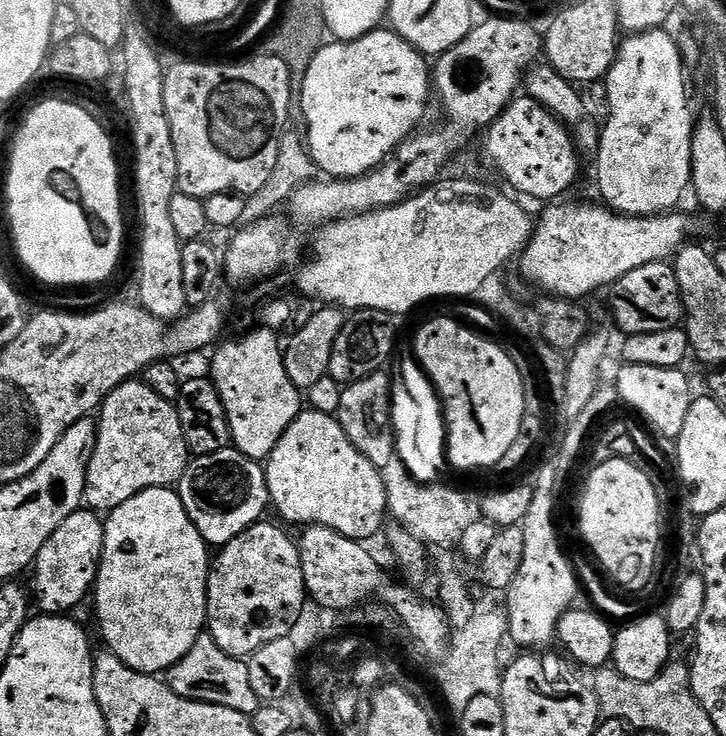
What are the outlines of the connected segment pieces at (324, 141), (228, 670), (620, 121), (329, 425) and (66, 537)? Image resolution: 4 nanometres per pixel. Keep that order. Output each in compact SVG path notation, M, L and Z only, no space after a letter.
M377 30L357 40L325 43L298 85L308 127L306 147L313 162L325 177L350 180L379 168L406 137L421 127L424 107L430 104L430 64L396 32Z
M202 634L190 646L187 654L166 673L166 683L174 694L194 702L206 702L214 706L226 706L235 712L251 714L262 707L262 702L250 687L247 663L243 659L226 654L218 642L207 634Z
M668 30L633 32L625 35L619 41L616 57L606 77L606 85L608 84L608 121L603 121L600 130L600 148L594 157L594 163L596 163L596 188L600 191L601 198L605 200L601 201L611 211L619 215L658 216L671 213L675 209L672 207L683 198L684 192L686 196L689 191L692 178L692 130L694 119L692 120L692 108L688 105L688 88L684 85L684 71L686 71L686 65L680 54L677 37L675 35L672 37Z
M311 410L301 411L299 416L286 426L286 434L278 438L278 446L268 455L263 465L268 498L271 507L281 516L285 525L315 526L329 528L351 540L368 542L376 531L386 524L388 495L384 489L381 469L372 465L360 451L346 438L339 419Z
M81 510L70 514L70 518L66 518L66 522L62 522L62 526L58 526L58 530L54 530L54 534L50 534L50 538L46 538L42 550L38 550L36 555L34 565L36 596L34 592L34 600L35 603L36 600L40 603L39 611L50 616L68 614L71 613L71 608L78 607L87 596L89 599L90 593L96 587L96 575L100 569L103 549L104 520L91 510Z

